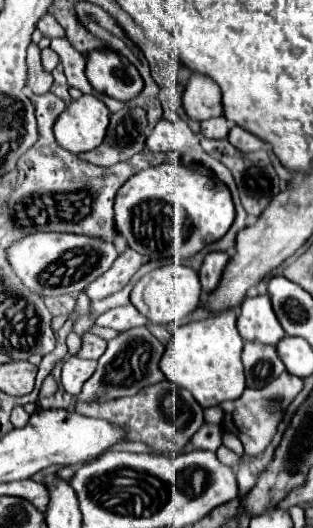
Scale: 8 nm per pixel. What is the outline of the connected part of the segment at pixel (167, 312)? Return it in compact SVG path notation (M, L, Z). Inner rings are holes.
M168 264L162 268L156 268L148 274L144 274L132 288L130 292L130 302L134 308L146 316L152 324L172 324L186 314L194 312L198 308L202 296L202 288L198 282L198 274L182 264Z

